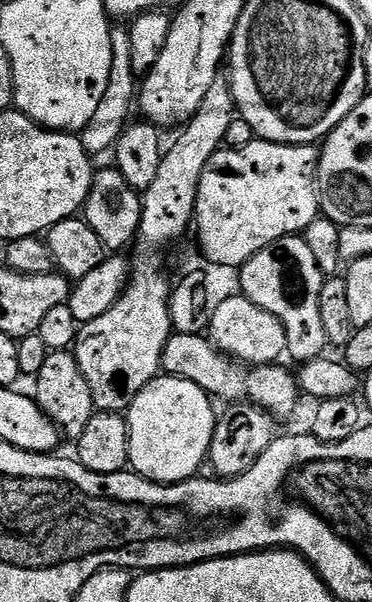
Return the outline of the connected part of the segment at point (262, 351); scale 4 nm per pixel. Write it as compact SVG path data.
M241 293L221 300L210 322L208 335L219 351L251 367L277 364L281 360L278 358L286 355L286 334L282 322L272 317L261 303L254 303Z

